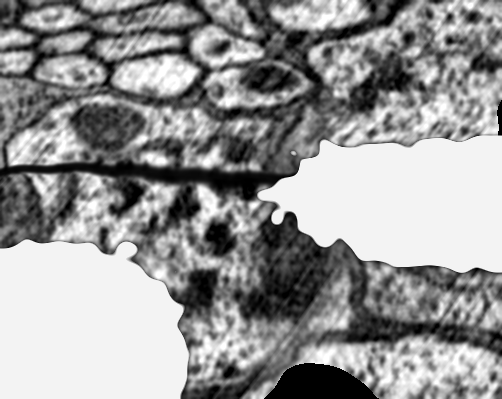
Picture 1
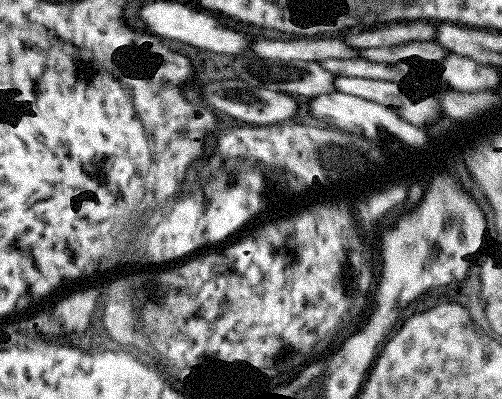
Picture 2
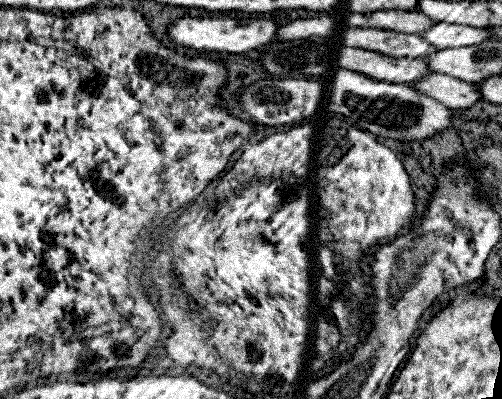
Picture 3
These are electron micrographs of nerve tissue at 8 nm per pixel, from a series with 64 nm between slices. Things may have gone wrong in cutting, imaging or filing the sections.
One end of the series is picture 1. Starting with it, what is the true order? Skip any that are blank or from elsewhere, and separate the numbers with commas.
1, 2, 3

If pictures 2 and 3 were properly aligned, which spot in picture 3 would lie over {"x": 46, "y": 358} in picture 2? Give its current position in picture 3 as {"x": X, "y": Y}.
{"x": 84, "y": 386}

